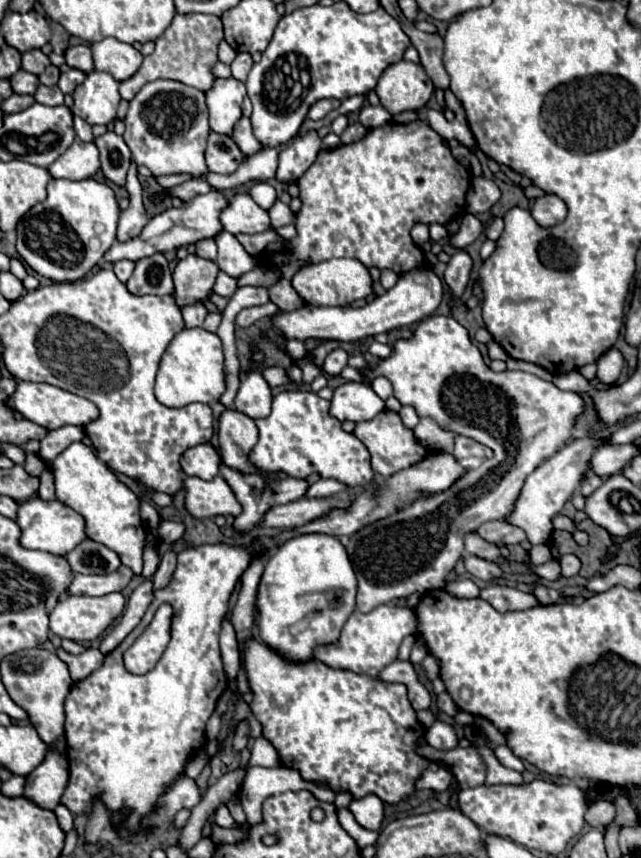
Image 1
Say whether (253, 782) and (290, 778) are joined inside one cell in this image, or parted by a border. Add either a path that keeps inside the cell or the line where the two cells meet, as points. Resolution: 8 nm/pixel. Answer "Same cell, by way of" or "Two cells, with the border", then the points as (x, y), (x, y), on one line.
Same cell, by way of (282, 773)

